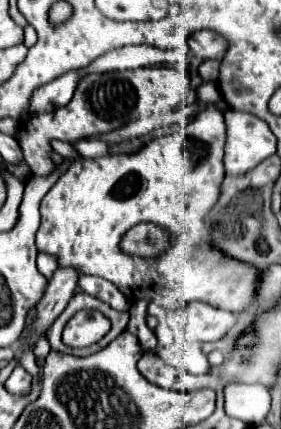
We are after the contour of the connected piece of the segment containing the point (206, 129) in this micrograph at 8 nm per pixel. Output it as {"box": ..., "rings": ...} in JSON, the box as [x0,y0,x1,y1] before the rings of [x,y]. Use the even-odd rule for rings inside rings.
{"box":[36,108,260,367],"rings":[[[216,108],[200,112],[184,128],[184,136],[188,164],[176,164],[176,156],[170,160],[164,158],[160,140],[152,140],[136,154],[74,160],[44,196],[40,204],[42,224],[36,234],[38,250],[58,256],[60,266],[74,266],[82,270],[82,274],[110,280],[130,298],[130,304],[138,302],[134,298],[146,298],[148,314],[152,316],[166,312],[166,320],[159,323],[166,333],[154,332],[160,346],[168,349],[166,364],[174,367],[178,366],[178,350],[189,344],[178,328],[178,318],[174,316],[176,308],[184,308],[188,302],[206,302],[228,312],[248,310],[256,302],[254,294],[260,274],[254,266],[228,258],[208,242],[208,214],[220,196],[226,174],[222,162],[226,138],[224,114]],[[140,222],[152,222],[172,234],[174,242],[170,242],[170,248],[162,256],[140,258],[120,250],[122,236]]]}

